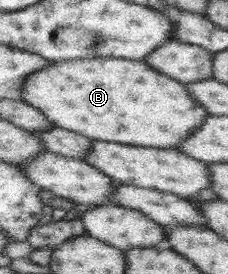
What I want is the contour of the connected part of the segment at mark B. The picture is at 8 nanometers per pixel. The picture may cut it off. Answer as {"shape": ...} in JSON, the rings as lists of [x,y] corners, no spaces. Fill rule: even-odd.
{"shape":[[[85,58],[69,62],[51,61],[51,66],[41,72],[33,72],[27,78],[23,91],[23,101],[41,110],[54,126],[84,134],[95,141],[175,149],[211,116],[207,109],[203,109],[203,106],[193,99],[185,82],[173,79],[167,74],[160,74],[143,60]]]}

